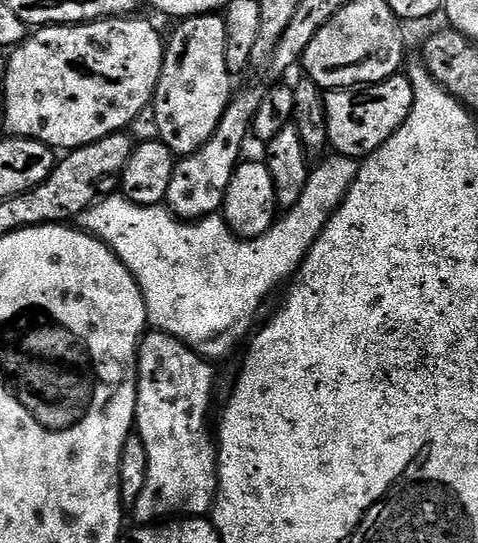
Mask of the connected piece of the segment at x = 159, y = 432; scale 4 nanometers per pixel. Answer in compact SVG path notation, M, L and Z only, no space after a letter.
M150 331L142 336L137 350L137 418L135 435L147 450L147 482L131 506L141 526L166 518L205 518L212 513L217 497L217 446L214 433L209 433L209 407L213 404L213 368L206 357L188 348L171 334Z

